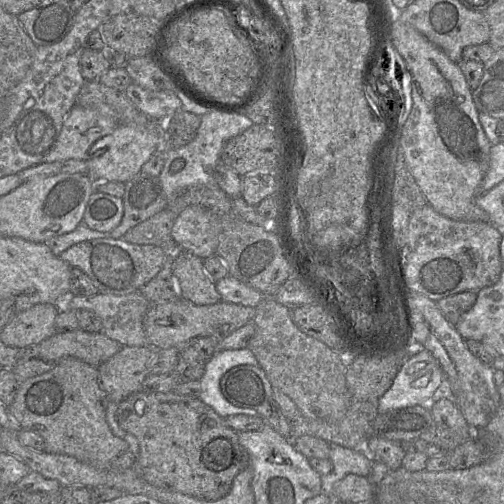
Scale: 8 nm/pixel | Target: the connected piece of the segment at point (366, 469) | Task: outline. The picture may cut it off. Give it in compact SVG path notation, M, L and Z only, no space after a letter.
M329 444L329 458L332 471L321 476L322 493L333 497L334 484L348 474L367 477L372 471L374 460L363 449L350 449L337 444Z

